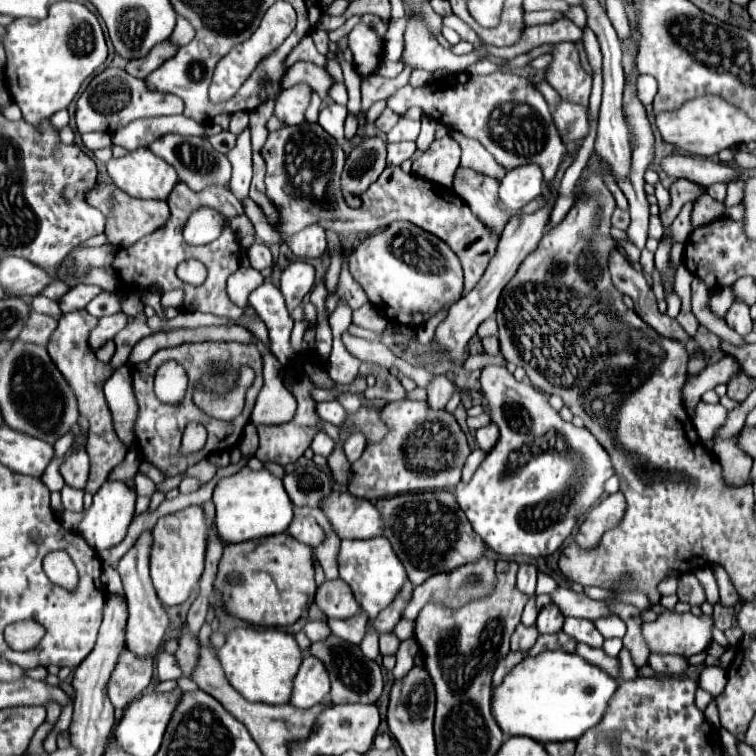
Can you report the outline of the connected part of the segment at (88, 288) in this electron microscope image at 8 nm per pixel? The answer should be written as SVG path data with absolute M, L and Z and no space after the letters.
M76 285L60 299L60 309L62 309L62 313L84 309L100 293L102 293L102 289L98 285Z

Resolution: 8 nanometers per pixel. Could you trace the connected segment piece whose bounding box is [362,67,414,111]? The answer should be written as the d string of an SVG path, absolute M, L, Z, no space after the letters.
M404 67L400 75L388 79L382 75L370 75L362 81L362 111L368 111L372 103L390 97L392 93L396 93L400 87L408 85L408 79L412 75L414 67Z

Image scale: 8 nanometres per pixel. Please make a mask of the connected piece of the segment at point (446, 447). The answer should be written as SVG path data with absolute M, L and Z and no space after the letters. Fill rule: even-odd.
M390 401L380 411L380 419L388 427L388 435L376 443L368 443L362 457L352 465L354 479L348 485L352 495L368 501L394 497L416 489L456 487L462 467L470 455L470 445L456 417L446 409L434 411L426 401ZM412 445L412 451L406 449Z

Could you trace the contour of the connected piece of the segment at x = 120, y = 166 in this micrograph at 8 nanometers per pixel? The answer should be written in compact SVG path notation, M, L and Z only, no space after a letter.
M136 149L120 159L110 159L106 167L114 185L138 199L168 201L180 181L176 171L150 149Z

